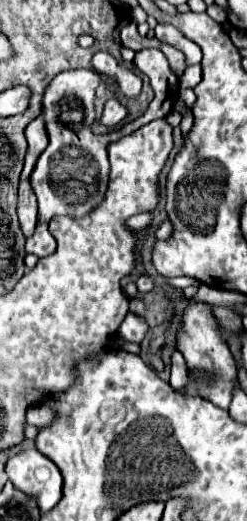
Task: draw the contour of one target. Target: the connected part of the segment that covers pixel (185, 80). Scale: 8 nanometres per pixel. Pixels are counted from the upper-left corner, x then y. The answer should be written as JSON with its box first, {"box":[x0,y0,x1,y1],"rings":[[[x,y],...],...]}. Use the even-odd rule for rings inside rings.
{"box":[179,65,201,89],"rings":[[[193,65],[193,67],[187,67],[185,73],[181,75],[179,87],[181,89],[195,89],[199,83],[201,83],[201,65]]]}

